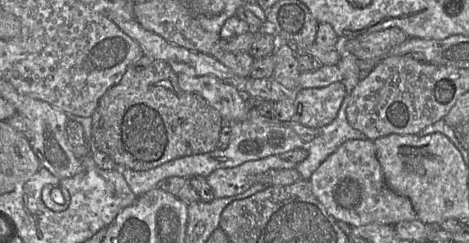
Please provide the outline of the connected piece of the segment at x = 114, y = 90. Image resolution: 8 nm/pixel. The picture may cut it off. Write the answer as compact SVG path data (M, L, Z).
M141 56L126 69L121 80L101 97L92 115L93 149L108 155L119 168L143 171L168 161L218 149L223 125L219 112L198 93L189 93L178 85L178 74L165 61Z

